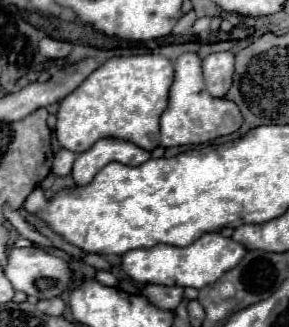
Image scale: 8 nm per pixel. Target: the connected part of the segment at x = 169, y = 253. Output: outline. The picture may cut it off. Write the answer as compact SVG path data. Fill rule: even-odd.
M218 232L202 234L198 240L194 240L186 248L158 244L148 250L130 250L122 254L122 270L140 284L162 284L162 286L192 286L202 288L206 284L216 282L224 272L232 270L242 256L246 254L246 248L232 238L226 238Z

